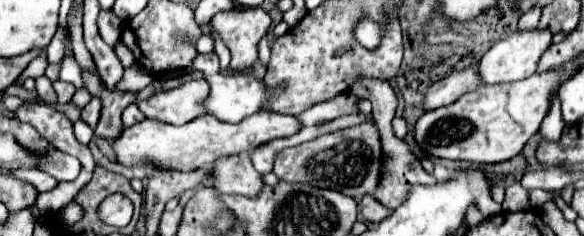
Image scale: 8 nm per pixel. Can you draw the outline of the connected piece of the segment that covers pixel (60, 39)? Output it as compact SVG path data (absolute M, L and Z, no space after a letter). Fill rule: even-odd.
M58 28L58 34L54 36L54 42L46 48L48 54L48 64L58 64L64 58L64 32Z

